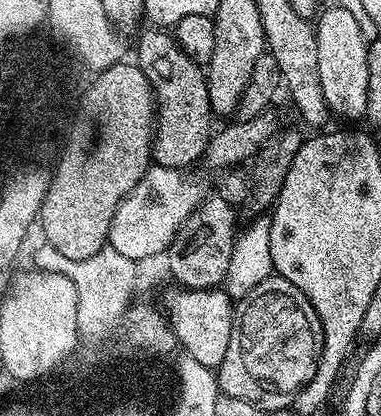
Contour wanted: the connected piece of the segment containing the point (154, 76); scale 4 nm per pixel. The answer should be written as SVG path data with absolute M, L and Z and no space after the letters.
M149 28L137 42L136 65L153 85L155 95L155 141L151 158L158 166L181 170L192 162L199 162L211 141L209 130L209 85L205 83L206 71L198 62L181 51L177 39L165 28Z

